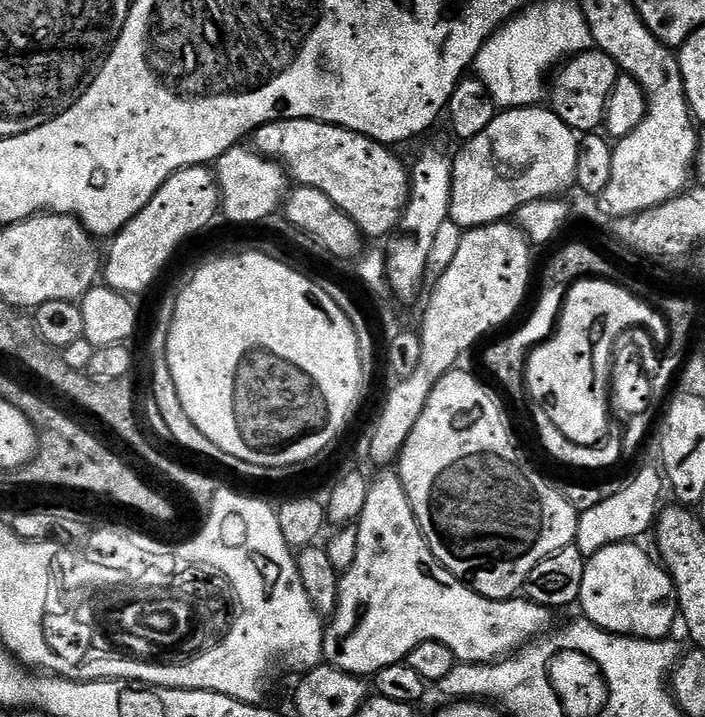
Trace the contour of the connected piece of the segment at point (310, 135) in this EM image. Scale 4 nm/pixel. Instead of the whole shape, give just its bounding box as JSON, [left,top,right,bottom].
[250,120,409,237]

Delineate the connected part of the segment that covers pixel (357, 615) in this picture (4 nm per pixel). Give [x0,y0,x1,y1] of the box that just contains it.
[324,470,553,678]

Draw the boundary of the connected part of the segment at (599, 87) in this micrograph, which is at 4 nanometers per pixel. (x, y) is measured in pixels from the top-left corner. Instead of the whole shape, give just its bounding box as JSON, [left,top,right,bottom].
[551,50,618,134]

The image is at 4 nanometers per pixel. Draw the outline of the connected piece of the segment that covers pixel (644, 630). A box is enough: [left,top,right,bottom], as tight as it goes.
[578,542,678,640]

